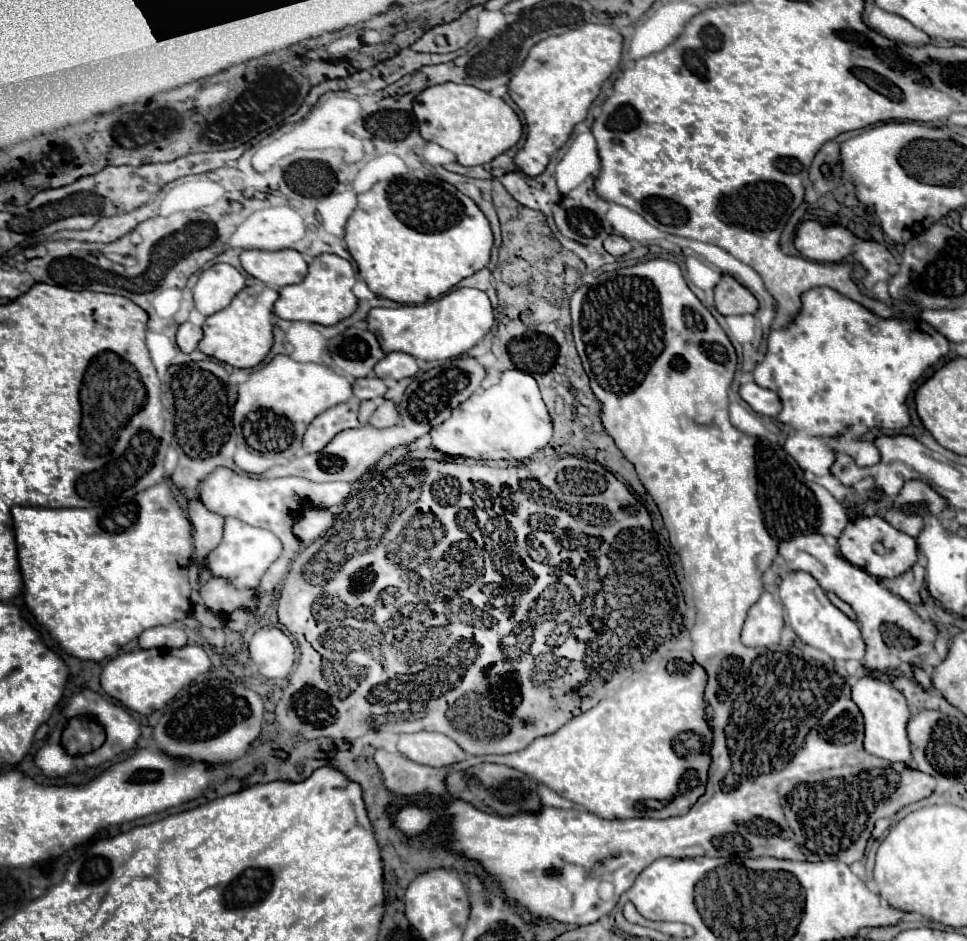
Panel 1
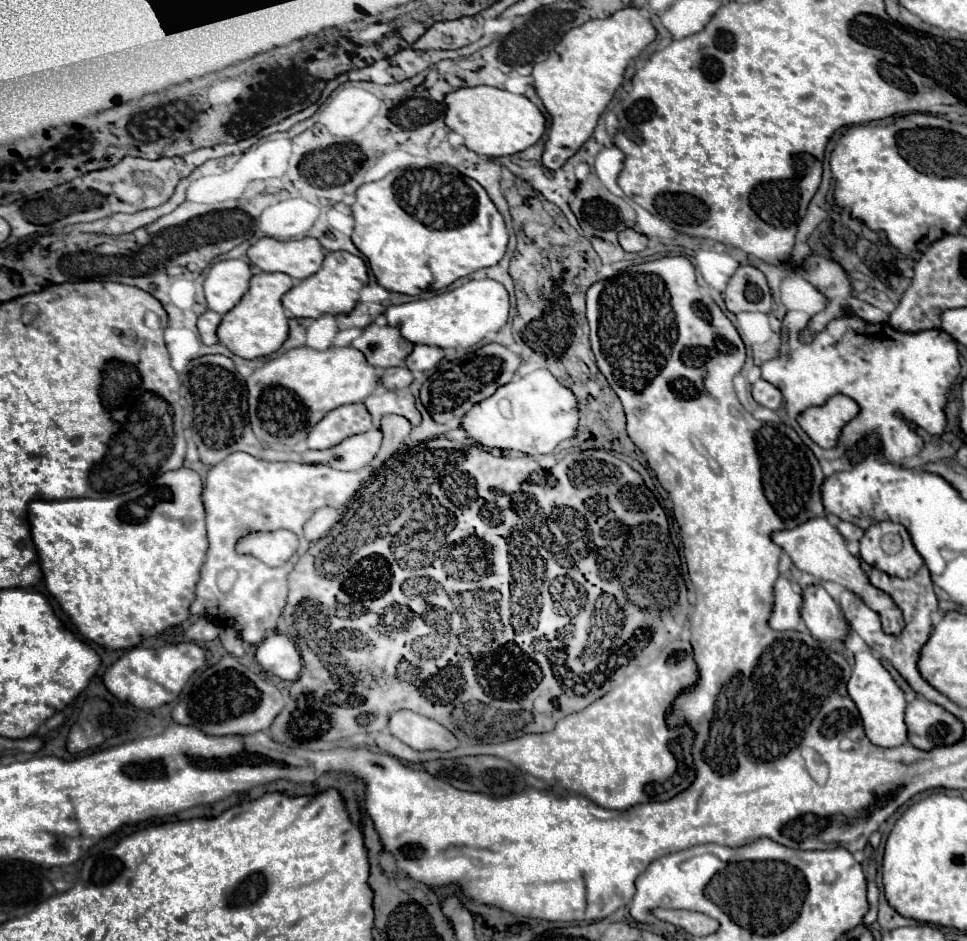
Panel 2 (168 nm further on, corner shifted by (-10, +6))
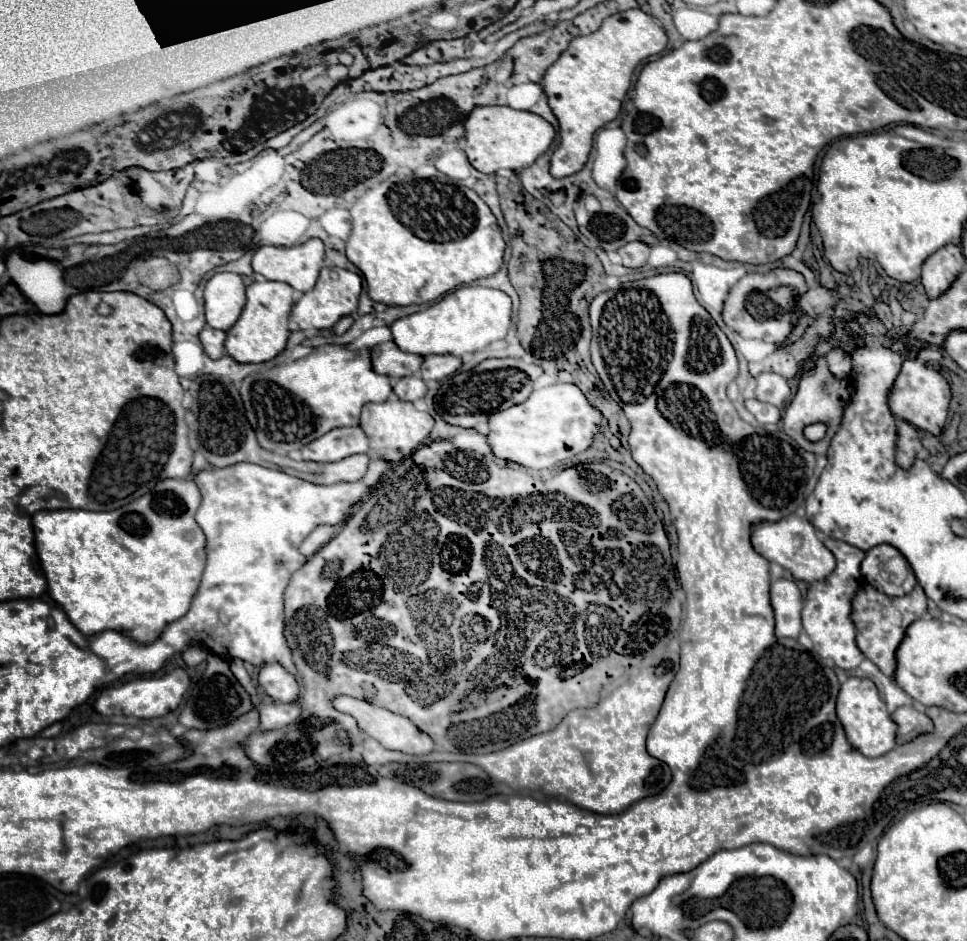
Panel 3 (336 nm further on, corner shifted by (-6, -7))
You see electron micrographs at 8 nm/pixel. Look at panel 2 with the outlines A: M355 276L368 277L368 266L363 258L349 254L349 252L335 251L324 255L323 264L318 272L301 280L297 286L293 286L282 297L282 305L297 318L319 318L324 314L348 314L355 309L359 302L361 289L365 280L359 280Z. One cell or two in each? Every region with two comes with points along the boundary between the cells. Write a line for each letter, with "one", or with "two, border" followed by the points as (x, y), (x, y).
A: one

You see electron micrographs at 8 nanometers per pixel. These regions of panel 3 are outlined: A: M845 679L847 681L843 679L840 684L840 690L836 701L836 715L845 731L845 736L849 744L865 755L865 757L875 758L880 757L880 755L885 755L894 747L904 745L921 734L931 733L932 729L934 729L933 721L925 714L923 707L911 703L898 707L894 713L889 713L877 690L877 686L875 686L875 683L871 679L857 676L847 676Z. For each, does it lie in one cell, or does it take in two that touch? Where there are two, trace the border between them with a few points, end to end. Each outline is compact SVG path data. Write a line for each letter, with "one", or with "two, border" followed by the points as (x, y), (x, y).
A: two, border (890, 713), (890, 718), (896, 725), (896, 745)

